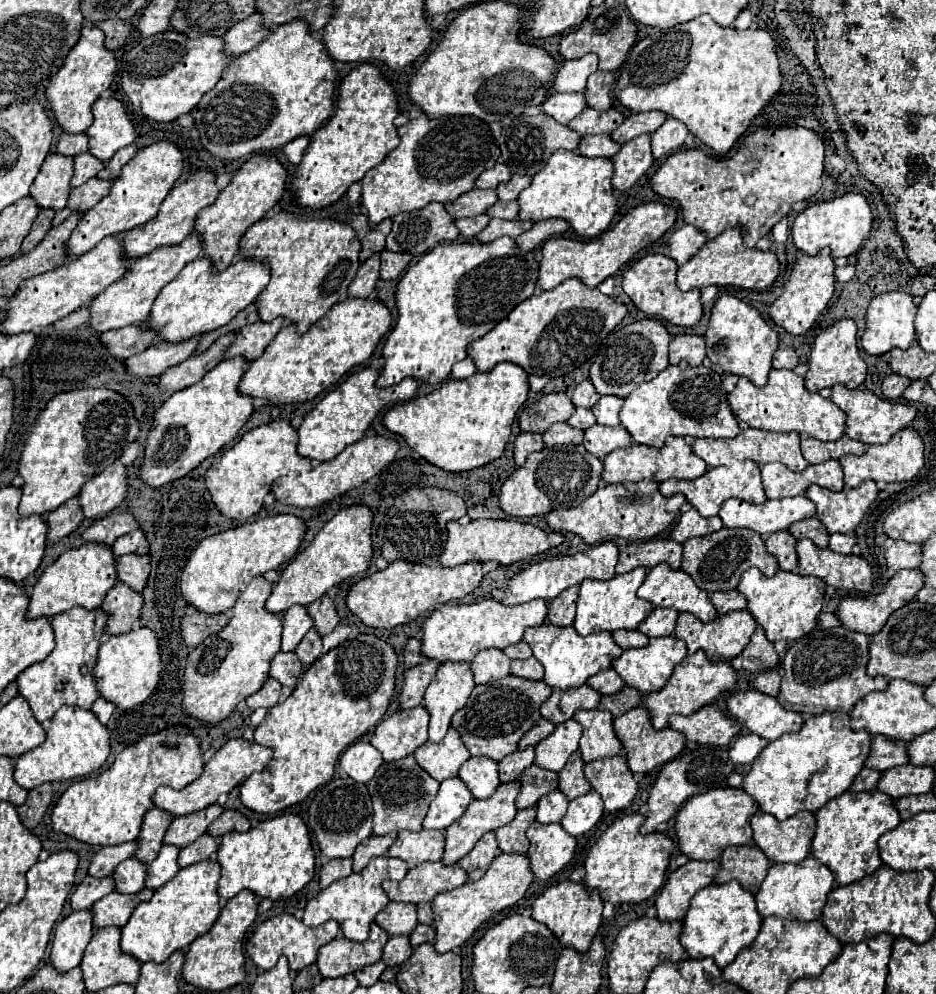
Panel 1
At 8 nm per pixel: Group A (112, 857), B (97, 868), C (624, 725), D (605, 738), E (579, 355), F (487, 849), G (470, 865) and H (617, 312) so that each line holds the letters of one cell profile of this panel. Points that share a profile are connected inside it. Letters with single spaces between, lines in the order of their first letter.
A B
C
D
E H
F G

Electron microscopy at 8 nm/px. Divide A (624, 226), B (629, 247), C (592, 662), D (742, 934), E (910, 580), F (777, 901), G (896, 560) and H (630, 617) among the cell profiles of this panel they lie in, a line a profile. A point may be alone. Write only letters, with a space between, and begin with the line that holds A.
A B
C
D
E
F
G
H

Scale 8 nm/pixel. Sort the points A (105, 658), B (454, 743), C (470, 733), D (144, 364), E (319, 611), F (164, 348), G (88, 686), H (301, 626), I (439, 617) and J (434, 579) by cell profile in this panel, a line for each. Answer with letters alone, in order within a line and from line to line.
A
B
C
D F
E
G
H
I
J

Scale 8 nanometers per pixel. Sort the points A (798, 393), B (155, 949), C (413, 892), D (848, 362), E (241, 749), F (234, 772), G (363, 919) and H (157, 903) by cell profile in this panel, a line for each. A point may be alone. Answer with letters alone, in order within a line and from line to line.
A
B H
C
D
E F
G

